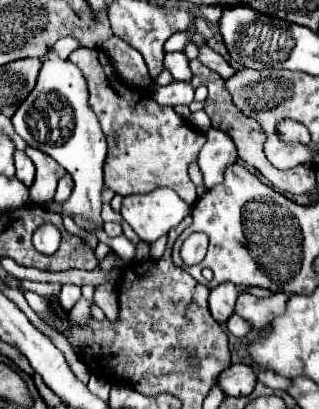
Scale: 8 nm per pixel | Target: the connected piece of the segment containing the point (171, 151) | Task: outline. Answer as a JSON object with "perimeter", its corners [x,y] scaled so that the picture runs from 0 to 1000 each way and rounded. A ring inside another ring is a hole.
{"perimeter":[[[245,117],[219,127],[213,147],[238,156],[270,191],[282,264],[307,284],[339,347],[326,455],[376,479],[451,474],[495,455],[524,455],[602,504],[621,474],[589,430],[589,401],[621,386],[621,372],[646,347],[639,328],[614,323],[577,289],[545,274],[539,259],[508,259],[489,254],[476,235],[464,240],[464,220],[395,210],[364,186],[351,152],[320,117]]]}

